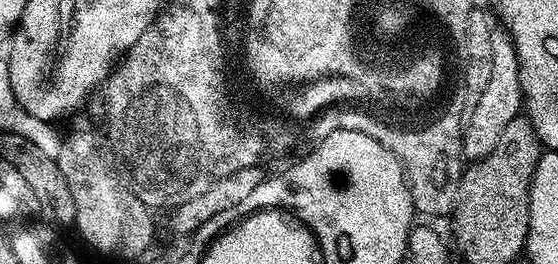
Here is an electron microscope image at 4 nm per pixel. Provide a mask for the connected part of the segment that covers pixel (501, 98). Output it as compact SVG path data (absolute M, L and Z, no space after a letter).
M504 29L492 30L492 78L484 85L484 93L476 99L468 111L462 128L462 153L467 160L483 159L492 153L500 133L504 133L508 121L519 118L523 110L522 86L520 85L520 61L516 57L514 42Z

